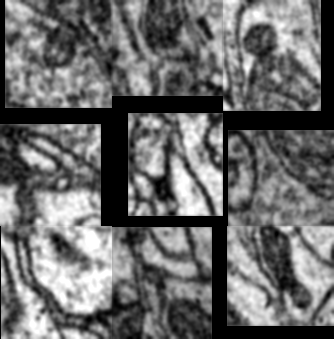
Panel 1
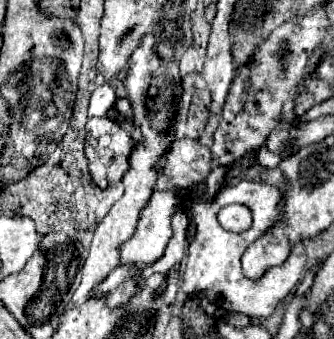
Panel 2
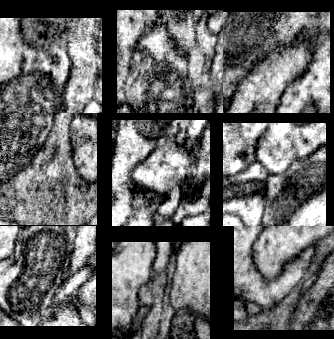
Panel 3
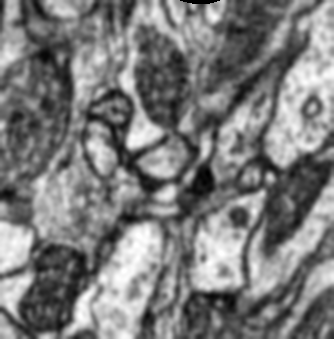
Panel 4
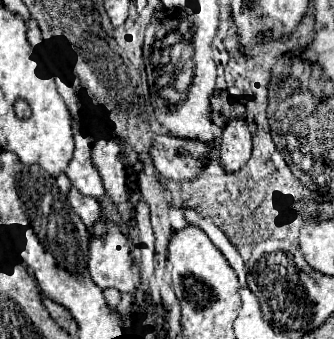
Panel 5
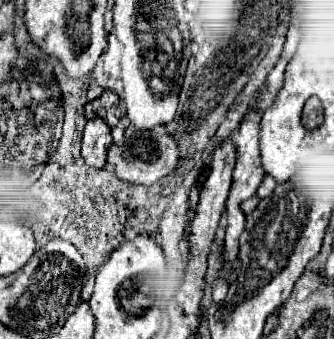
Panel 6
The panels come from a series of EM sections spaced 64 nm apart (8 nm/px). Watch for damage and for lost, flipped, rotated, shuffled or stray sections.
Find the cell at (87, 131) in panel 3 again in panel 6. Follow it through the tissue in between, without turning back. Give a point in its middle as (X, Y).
(97, 135)

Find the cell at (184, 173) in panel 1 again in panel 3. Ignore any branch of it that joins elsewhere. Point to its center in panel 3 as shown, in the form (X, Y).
(122, 272)

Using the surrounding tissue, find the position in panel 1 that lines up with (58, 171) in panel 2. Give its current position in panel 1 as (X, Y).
(279, 188)

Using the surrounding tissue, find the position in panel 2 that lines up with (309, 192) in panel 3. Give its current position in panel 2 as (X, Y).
(317, 182)

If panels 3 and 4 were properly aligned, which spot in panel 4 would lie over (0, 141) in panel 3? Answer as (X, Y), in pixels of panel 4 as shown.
(15, 142)

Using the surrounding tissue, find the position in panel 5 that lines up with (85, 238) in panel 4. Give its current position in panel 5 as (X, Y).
(248, 238)

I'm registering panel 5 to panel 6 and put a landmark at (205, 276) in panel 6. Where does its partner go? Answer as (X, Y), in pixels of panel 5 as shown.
(128, 276)

